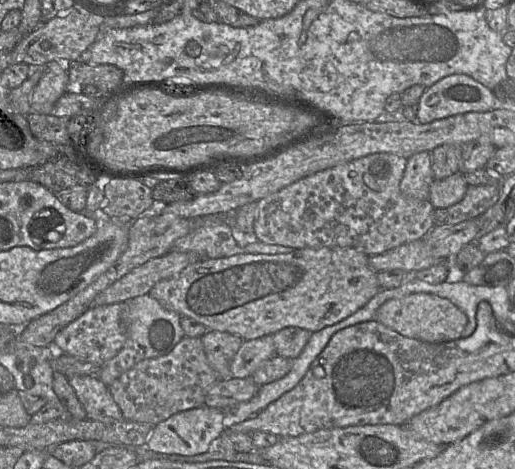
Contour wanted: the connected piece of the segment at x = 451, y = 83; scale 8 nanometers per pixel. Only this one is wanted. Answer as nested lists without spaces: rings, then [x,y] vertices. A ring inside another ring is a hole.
[[[453,74],[428,87],[419,100],[417,122],[427,124],[459,114],[483,113],[498,108],[498,100],[492,90],[466,74]]]

